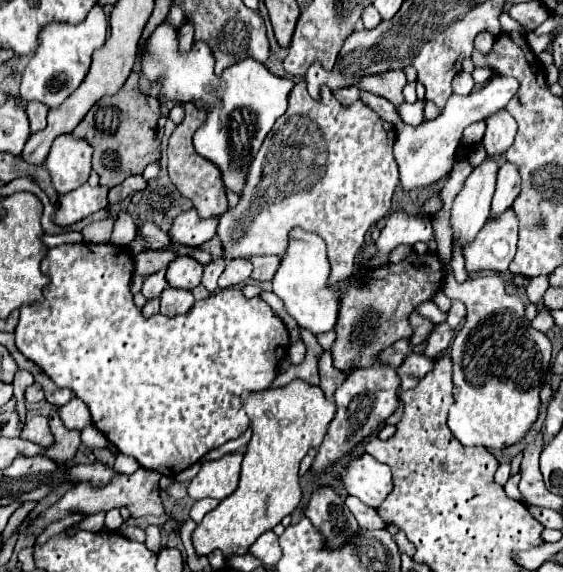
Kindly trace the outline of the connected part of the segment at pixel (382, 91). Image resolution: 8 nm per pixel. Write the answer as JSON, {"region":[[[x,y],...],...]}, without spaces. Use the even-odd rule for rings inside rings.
{"region":[[[385,71],[379,75],[371,75],[371,77],[363,77],[359,81],[359,87],[363,91],[375,93],[379,97],[385,97],[387,101],[391,101],[393,105],[401,105],[403,103],[403,87],[407,85],[405,81],[405,73],[403,71]]]}

